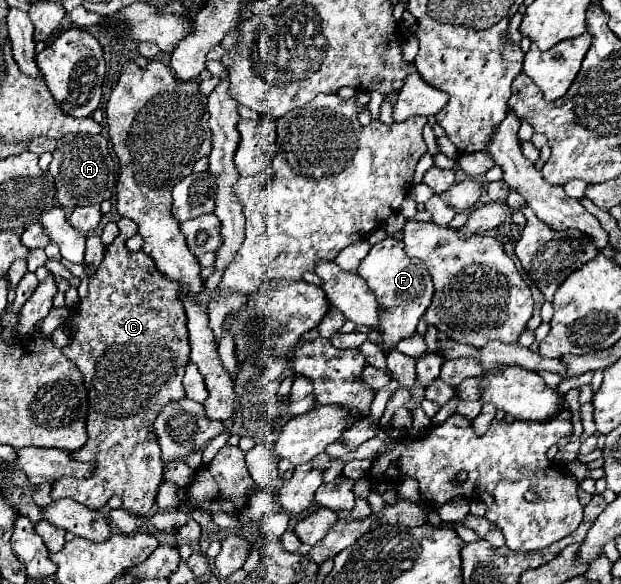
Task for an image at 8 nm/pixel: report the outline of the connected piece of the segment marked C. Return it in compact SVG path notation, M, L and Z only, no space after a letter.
M130 219L118 221L120 235L108 245L104 259L98 271L90 277L88 295L80 299L66 319L66 327L70 329L72 337L70 343L62 349L62 353L76 363L80 373L84 375L84 385L88 391L88 417L86 417L86 433L88 441L78 449L72 451L70 457L84 463L94 463L94 471L86 479L76 477L60 477L52 485L52 499L74 499L92 511L104 509L106 501L112 495L122 497L122 509L128 513L144 515L152 509L156 501L156 491L162 483L164 463L160 457L158 435L154 431L154 421L158 413L170 405L180 401L184 395L182 375L184 367L190 361L190 343L188 343L188 329L186 329L186 315L182 301L178 297L178 283L168 279L164 273L158 271L154 259L150 259L144 251L130 253L126 249L126 239L138 231L138 225Z

